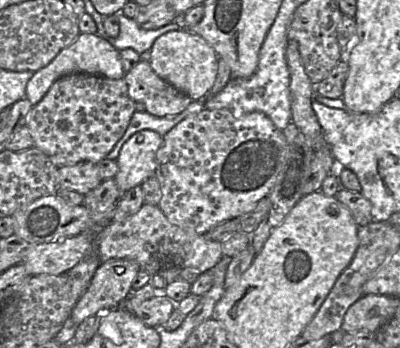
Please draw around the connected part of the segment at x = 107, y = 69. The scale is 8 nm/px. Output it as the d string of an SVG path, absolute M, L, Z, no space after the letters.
M81 33L72 44L61 50L48 65L34 72L27 83L25 97L33 106L36 105L55 81L72 73L98 75L113 80L121 79L125 75L120 52L109 42L107 37L101 37L96 33Z

